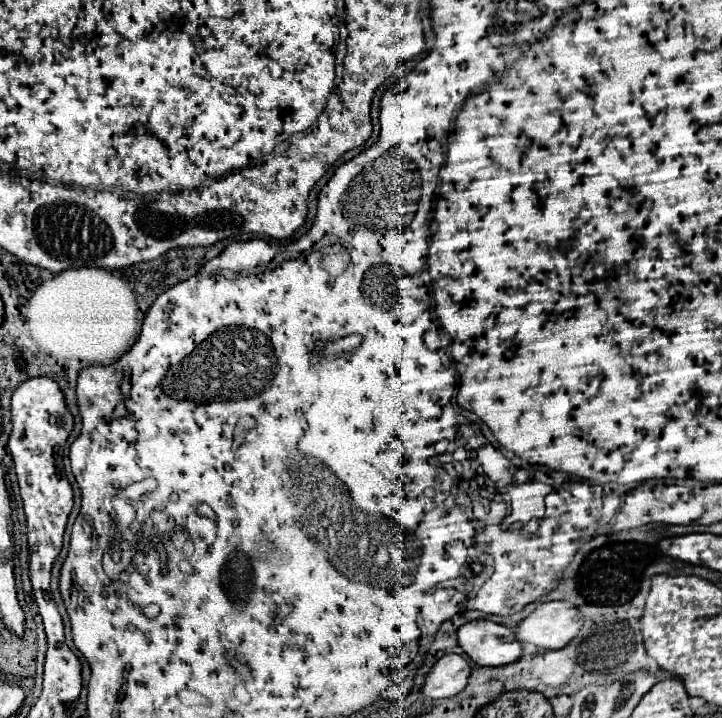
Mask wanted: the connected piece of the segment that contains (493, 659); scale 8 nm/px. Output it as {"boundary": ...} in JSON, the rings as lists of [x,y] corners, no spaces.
{"boundary":[[[474,620],[460,626],[458,642],[478,666],[486,668],[506,666],[524,656],[522,644],[516,642],[516,634],[490,620]]]}

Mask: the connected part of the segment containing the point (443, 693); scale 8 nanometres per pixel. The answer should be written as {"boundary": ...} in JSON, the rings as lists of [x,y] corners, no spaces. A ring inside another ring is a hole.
{"boundary":[[[446,654],[442,656],[432,672],[426,676],[426,686],[422,694],[432,700],[442,700],[442,698],[452,698],[460,694],[470,676],[470,664],[466,658],[460,654]]]}

